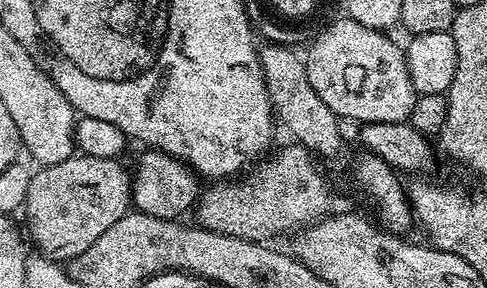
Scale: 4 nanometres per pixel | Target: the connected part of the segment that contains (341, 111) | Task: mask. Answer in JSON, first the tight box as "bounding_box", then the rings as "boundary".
{"bounding_box":[304,16,419,125],"boundary":[[[343,16],[341,20],[332,22],[311,43],[310,50],[304,53],[308,82],[312,83],[313,90],[324,99],[339,119],[347,117],[348,120],[358,121],[362,125],[409,122],[410,112],[419,94],[412,87],[405,52],[383,30],[364,27],[364,23],[356,23],[347,16]]]}

